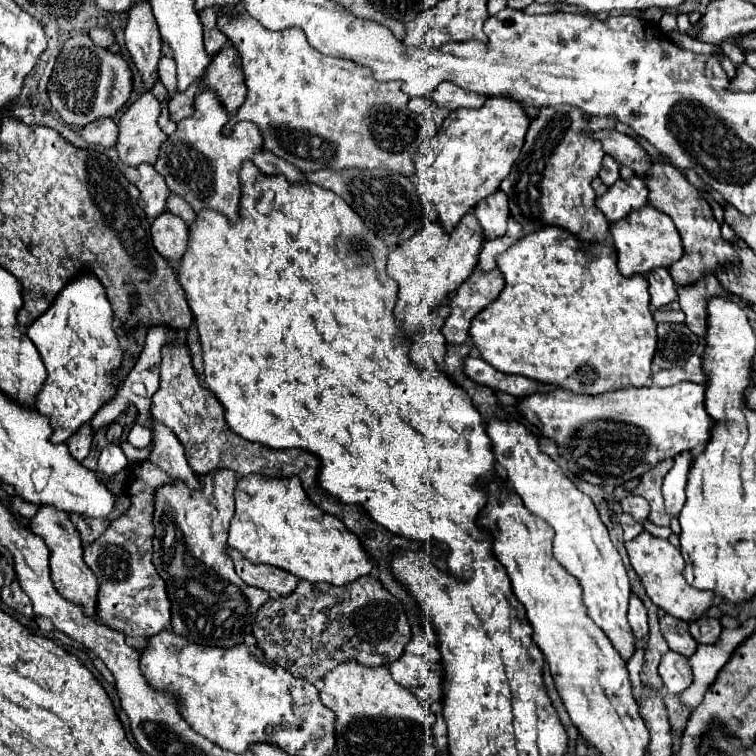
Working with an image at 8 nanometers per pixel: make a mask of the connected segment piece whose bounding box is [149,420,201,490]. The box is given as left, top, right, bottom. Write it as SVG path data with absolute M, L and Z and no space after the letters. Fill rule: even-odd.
M153 420L153 442L155 442L155 448L149 456L149 460L153 464L157 464L159 468L163 468L171 480L181 480L189 488L199 490L201 482L193 474L191 466L187 464L181 442L175 438L175 434L171 430L167 430L167 426L161 426L155 420Z

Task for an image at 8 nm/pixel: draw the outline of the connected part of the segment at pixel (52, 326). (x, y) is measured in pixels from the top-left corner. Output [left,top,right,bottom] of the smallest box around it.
[27,274,123,444]

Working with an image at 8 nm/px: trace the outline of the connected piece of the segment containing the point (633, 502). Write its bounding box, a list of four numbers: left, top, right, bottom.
[621,496,649,524]

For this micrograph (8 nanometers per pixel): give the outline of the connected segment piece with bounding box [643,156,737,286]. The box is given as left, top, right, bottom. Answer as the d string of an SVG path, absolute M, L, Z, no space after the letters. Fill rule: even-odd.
M649 156L653 168L645 174L645 182L647 182L647 190L649 190L649 204L659 208L659 212L667 214L677 232L681 234L681 242L683 242L683 258L677 260L669 272L675 280L675 284L685 286L685 284L693 284L695 278L713 272L715 268L719 268L723 262L737 262L737 254L733 250L733 246L729 242L723 240L721 236L721 226L717 224L717 220L713 218L711 206L707 204L707 198L689 184L689 180L685 178L685 174L671 166L671 162L663 156L663 158L655 158Z

